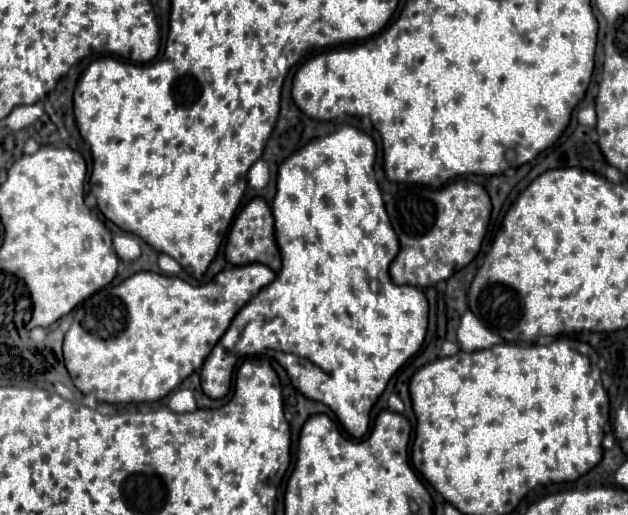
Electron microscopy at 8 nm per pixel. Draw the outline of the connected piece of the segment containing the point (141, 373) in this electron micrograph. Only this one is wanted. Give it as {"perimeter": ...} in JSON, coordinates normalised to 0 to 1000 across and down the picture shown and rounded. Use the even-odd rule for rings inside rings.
{"perimeter":[[[396,511],[361,518],[336,550],[317,557],[307,557],[285,538],[221,526],[189,553],[154,565],[119,604],[116,631],[104,647],[100,689],[116,748],[135,767],[151,763],[154,779],[164,783],[237,783],[260,775],[326,705],[377,604],[435,542],[438,530],[425,515]]]}

